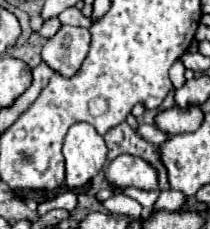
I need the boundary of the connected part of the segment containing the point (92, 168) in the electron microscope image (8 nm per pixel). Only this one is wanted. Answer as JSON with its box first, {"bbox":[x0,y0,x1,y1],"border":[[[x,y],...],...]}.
{"bbox":[62,123,108,189],"border":[[[76,123],[64,139],[62,153],[66,159],[66,185],[76,189],[84,187],[104,169],[108,147],[104,137],[98,135],[92,125]]]}

